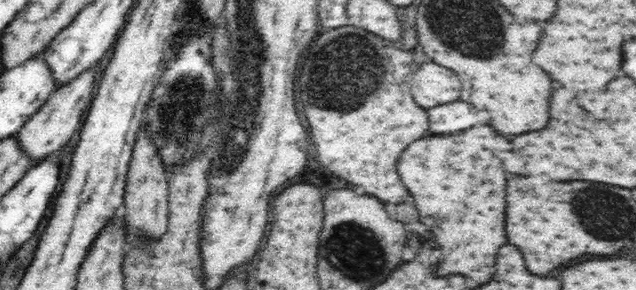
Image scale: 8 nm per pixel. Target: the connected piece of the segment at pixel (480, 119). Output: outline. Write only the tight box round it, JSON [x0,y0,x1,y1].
[426,102,490,134]

